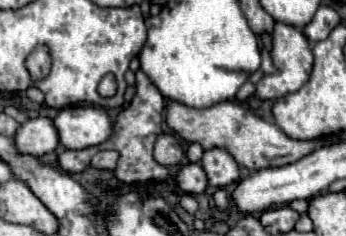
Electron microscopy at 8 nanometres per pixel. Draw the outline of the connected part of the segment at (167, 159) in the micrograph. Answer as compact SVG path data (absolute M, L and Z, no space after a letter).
M160 134L154 144L154 158L162 166L176 166L184 158L184 150L174 134Z

